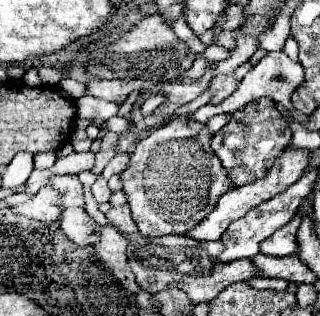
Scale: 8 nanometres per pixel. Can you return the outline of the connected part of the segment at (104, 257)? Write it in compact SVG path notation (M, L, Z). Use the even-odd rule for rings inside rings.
M101 227L101 241L95 245L95 253L99 255L99 261L105 263L115 273L115 279L127 291L139 293L141 287L135 283L135 275L127 265L127 257L125 257L127 245L129 239L119 231L115 231L115 227Z

